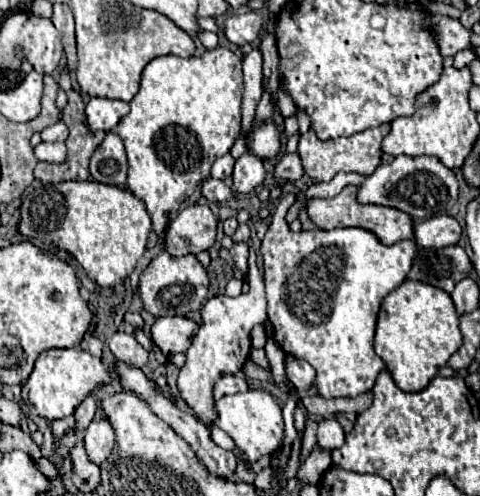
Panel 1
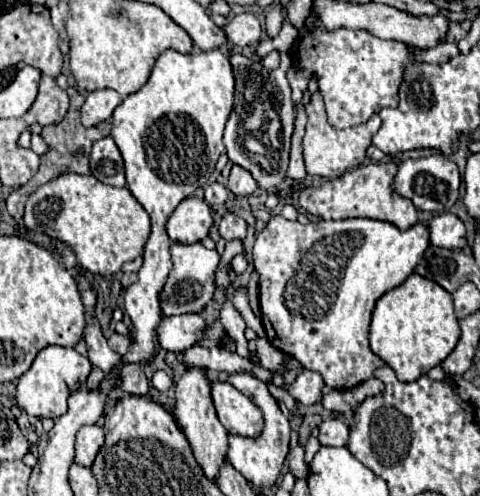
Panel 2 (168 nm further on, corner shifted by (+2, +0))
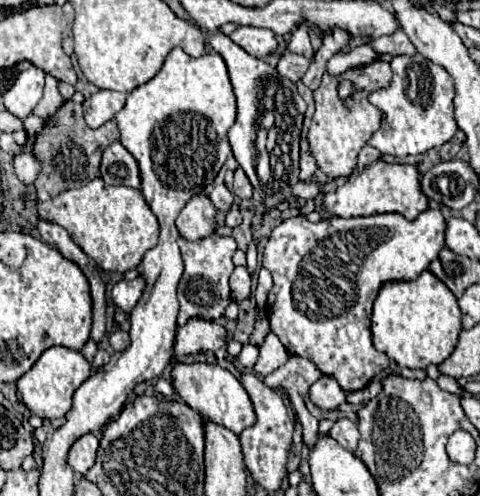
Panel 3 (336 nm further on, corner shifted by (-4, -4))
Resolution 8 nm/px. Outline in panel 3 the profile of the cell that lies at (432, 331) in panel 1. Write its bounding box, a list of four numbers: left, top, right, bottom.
[373,271,461,369]

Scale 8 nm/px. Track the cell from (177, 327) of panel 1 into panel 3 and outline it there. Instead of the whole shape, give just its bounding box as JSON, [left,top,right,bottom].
[175,319,227,355]

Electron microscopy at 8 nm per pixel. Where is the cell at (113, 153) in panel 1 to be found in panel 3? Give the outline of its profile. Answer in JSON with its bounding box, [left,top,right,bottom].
[101,143,141,187]

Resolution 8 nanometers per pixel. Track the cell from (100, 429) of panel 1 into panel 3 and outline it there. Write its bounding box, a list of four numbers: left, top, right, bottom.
[67,433,99,475]

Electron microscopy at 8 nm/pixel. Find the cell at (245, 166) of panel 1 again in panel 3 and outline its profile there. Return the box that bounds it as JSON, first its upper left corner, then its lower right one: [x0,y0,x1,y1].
[233,167,251,199]

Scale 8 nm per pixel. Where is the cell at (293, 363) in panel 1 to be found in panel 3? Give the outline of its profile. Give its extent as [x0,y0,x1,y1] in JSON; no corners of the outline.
[309,375,347,409]

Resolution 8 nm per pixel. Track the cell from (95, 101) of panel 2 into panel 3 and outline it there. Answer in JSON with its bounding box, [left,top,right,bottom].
[83,91,127,129]

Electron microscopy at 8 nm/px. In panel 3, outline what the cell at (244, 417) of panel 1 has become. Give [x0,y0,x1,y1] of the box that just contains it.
[171,361,255,435]

